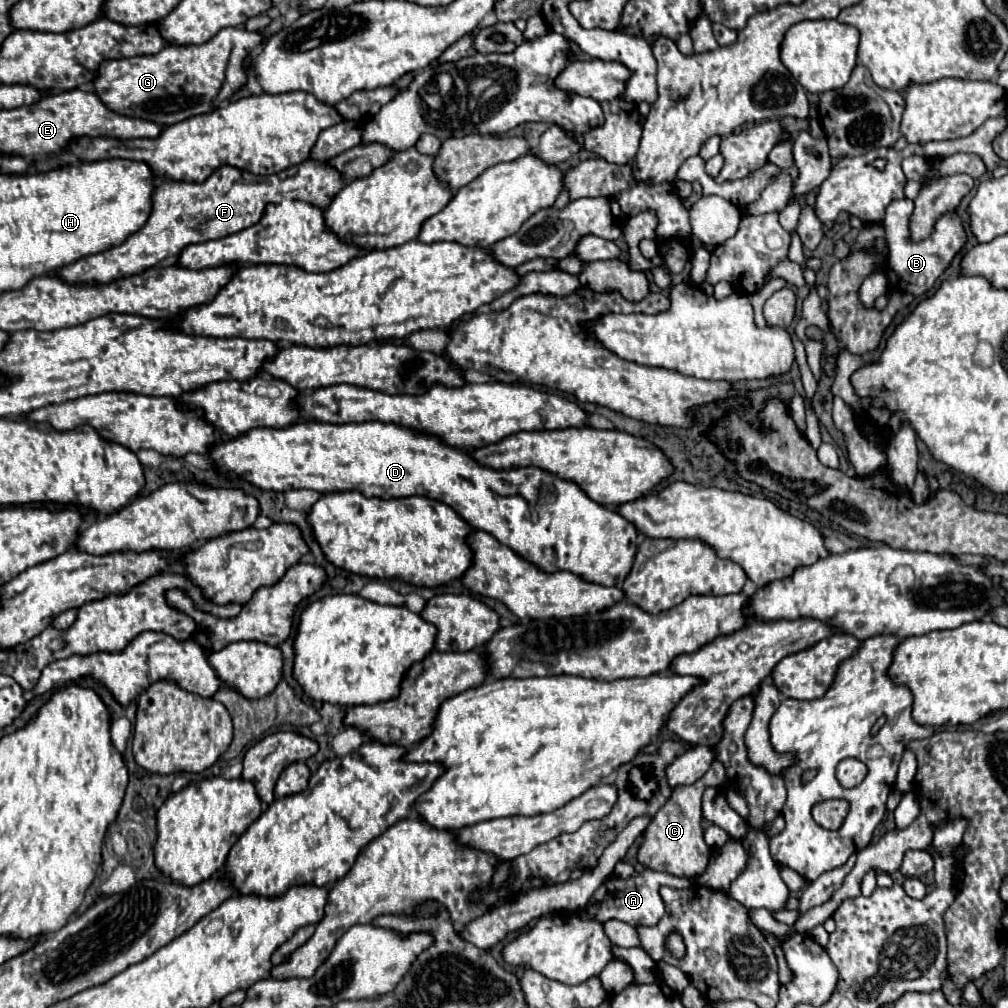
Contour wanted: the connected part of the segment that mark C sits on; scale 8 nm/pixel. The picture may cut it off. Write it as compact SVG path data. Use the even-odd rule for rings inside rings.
M713 761L709 771L691 785L677 785L671 799L657 811L653 821L643 833L643 845L639 849L639 861L653 871L665 871L677 877L697 877L705 871L713 851L703 841L701 829L701 795L705 787L713 783L725 783L725 767L719 761Z

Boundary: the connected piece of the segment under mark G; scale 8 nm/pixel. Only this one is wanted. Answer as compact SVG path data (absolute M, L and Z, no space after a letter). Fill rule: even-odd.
M225 27L203 45L167 45L155 55L109 59L99 67L99 75L95 75L95 93L119 115L167 127L215 109L215 97L227 77L237 83L237 89L239 85L245 85L247 77L241 63L257 45L261 45L259 33Z

